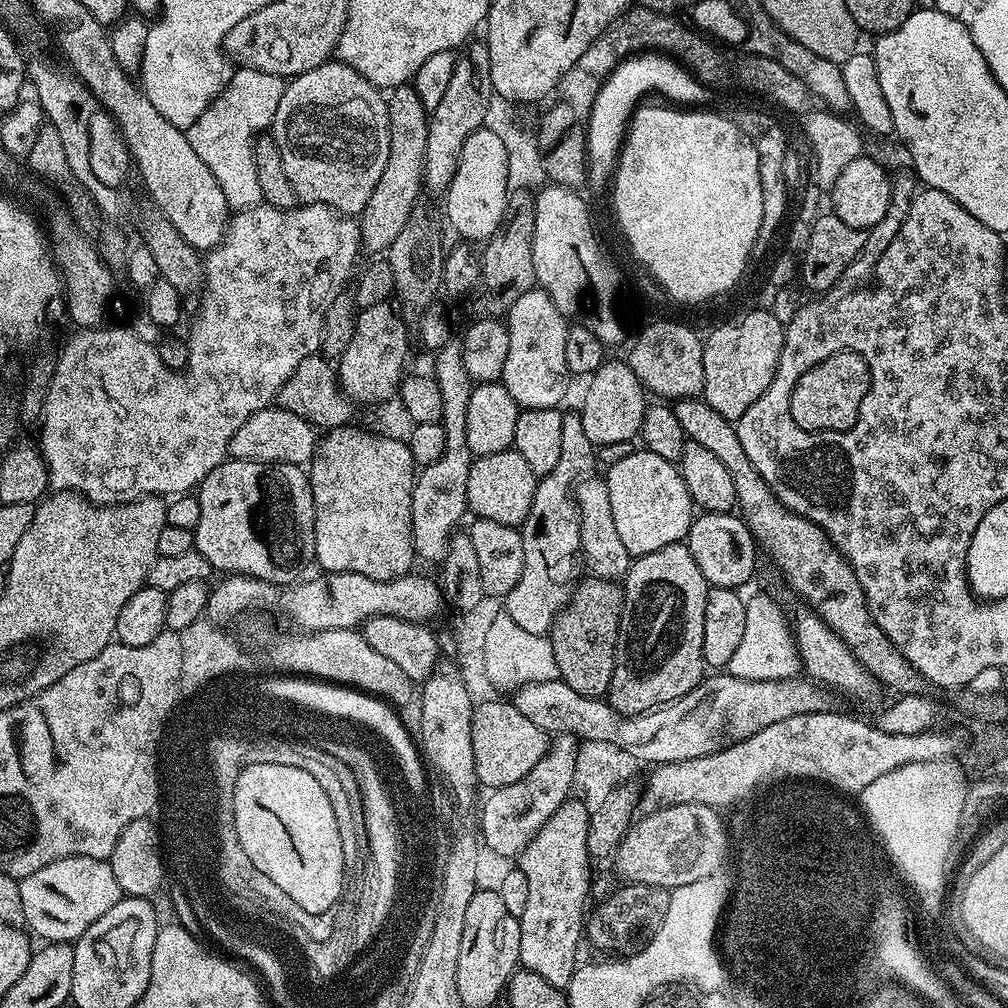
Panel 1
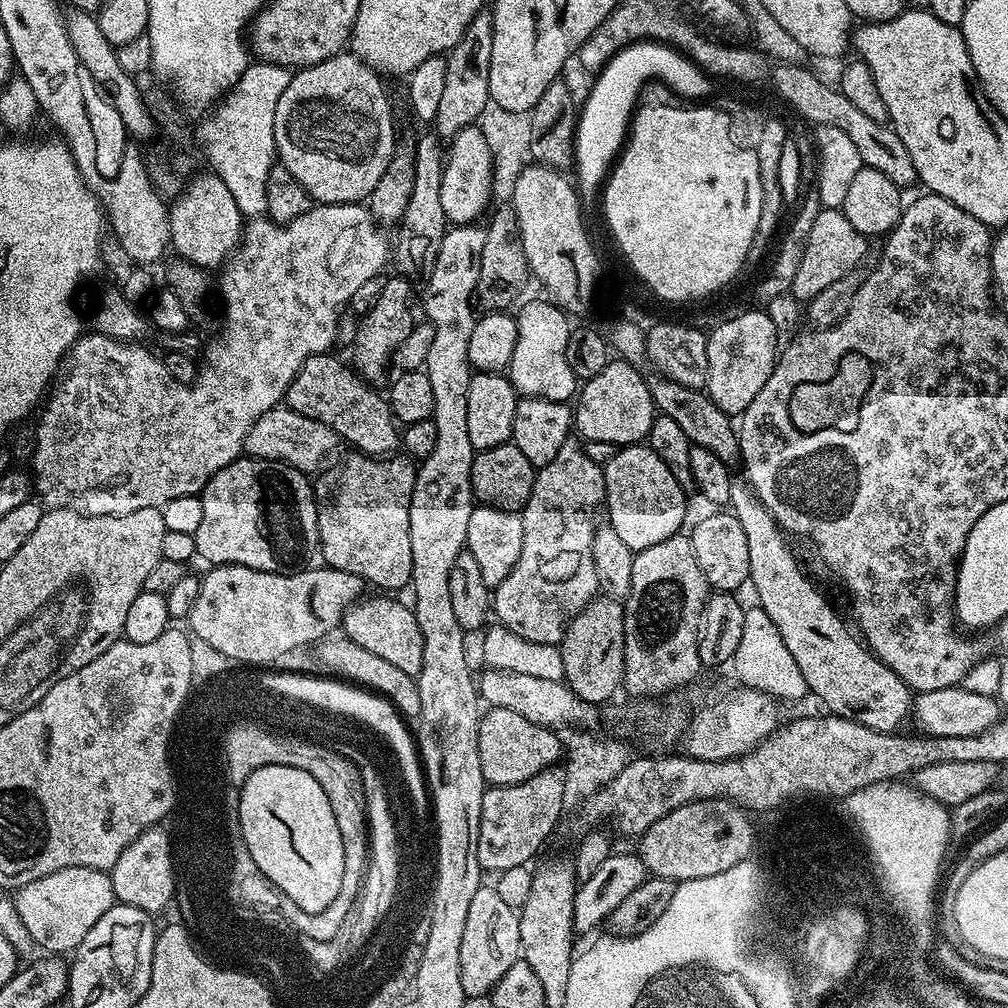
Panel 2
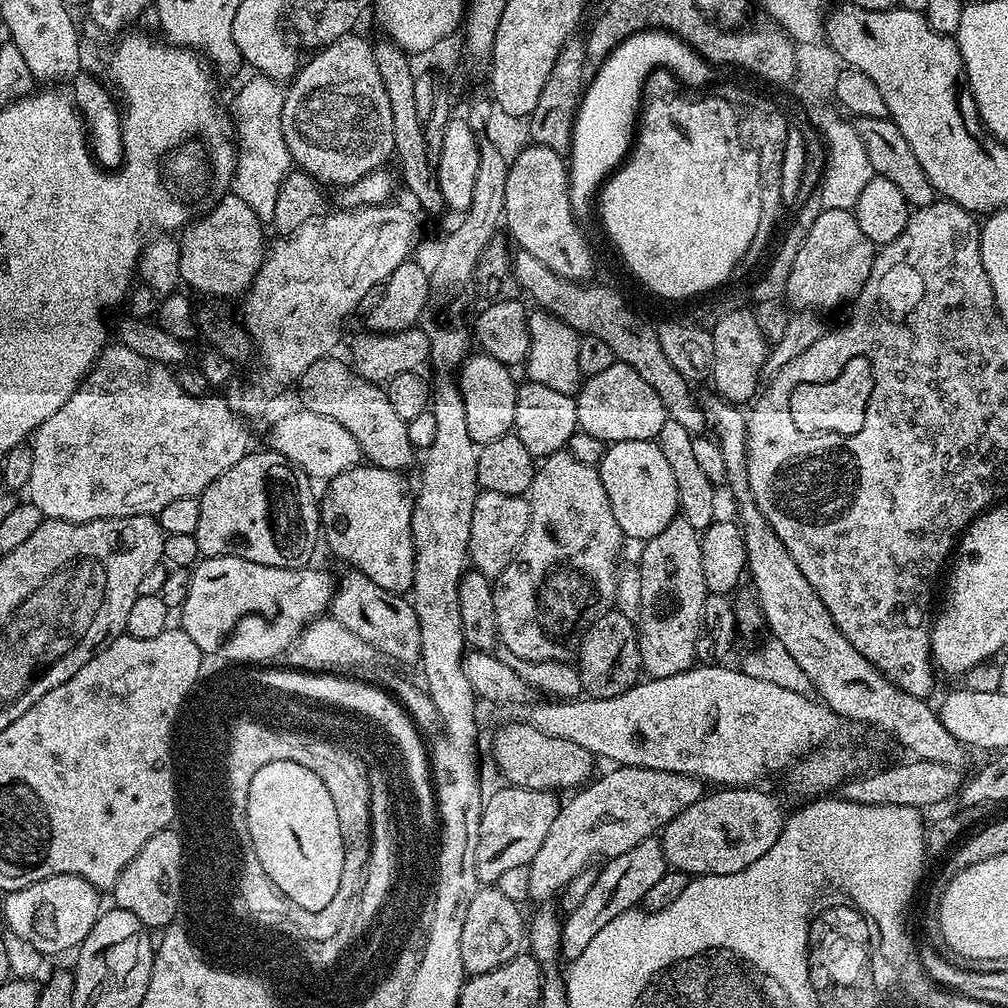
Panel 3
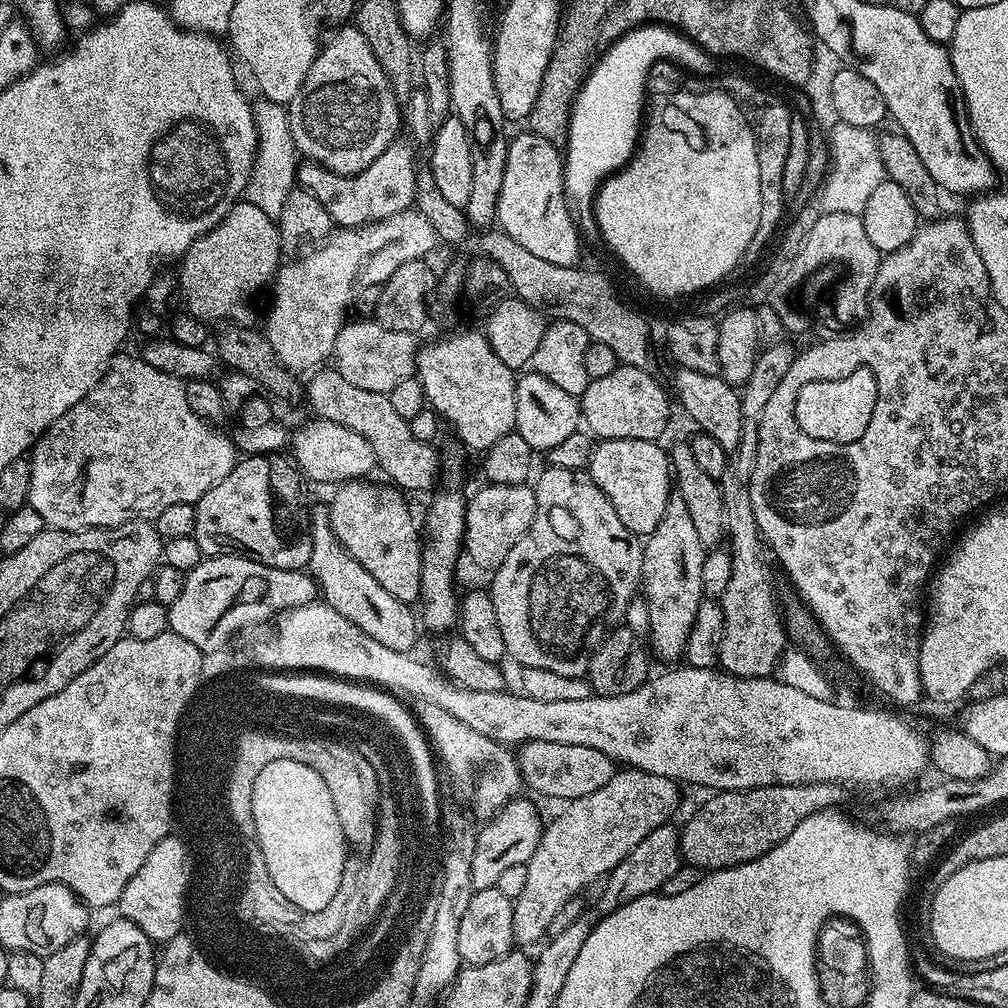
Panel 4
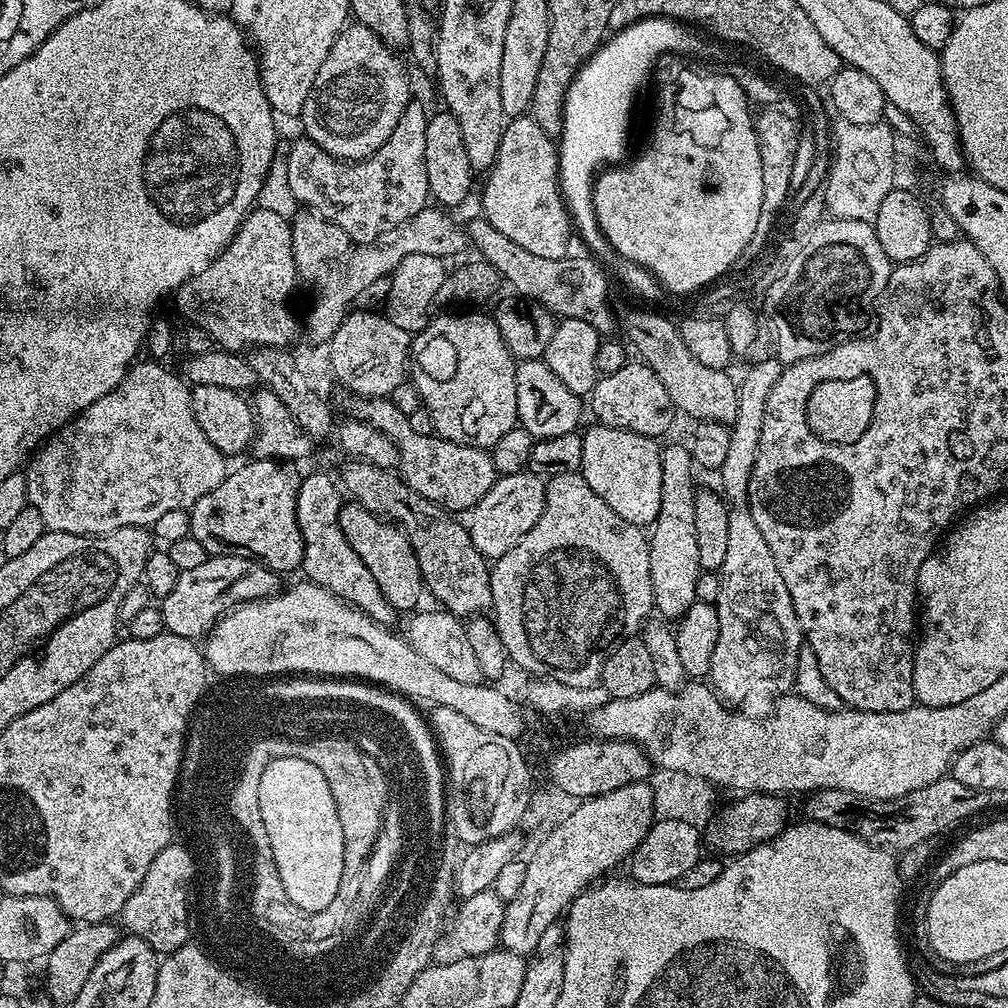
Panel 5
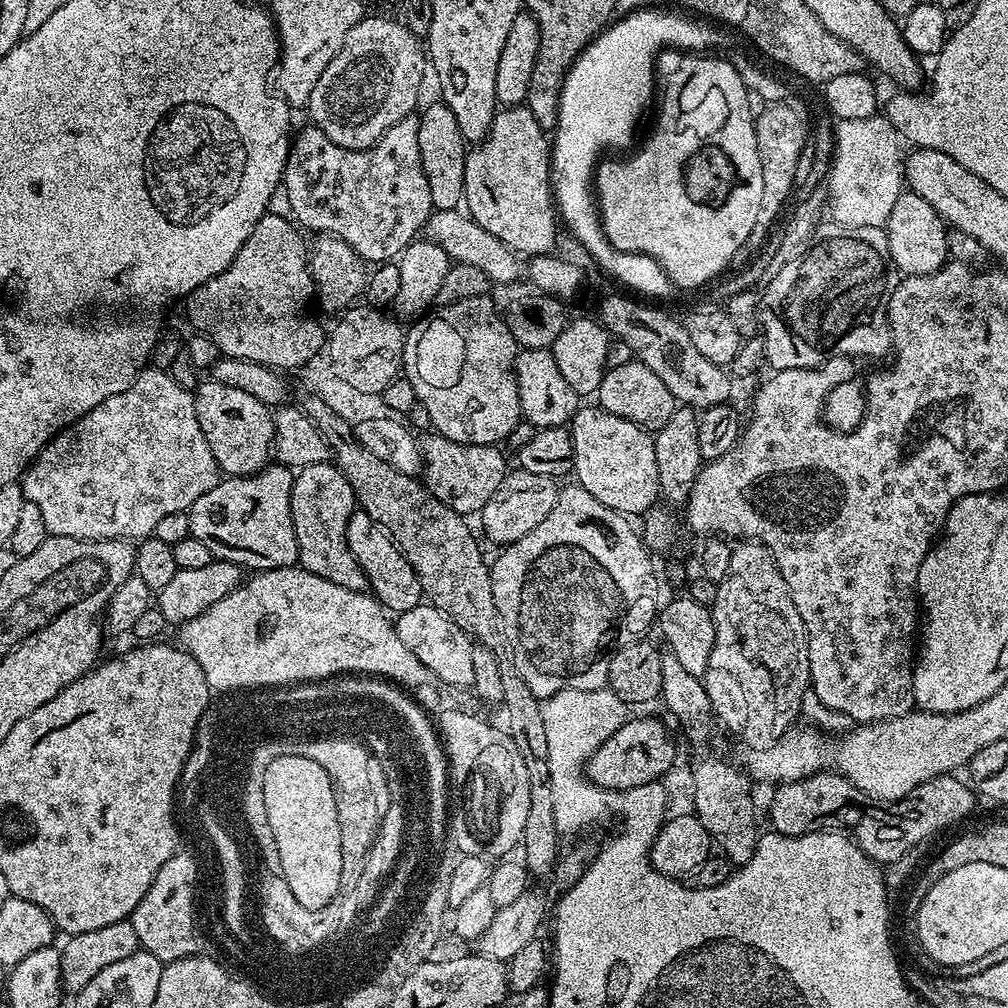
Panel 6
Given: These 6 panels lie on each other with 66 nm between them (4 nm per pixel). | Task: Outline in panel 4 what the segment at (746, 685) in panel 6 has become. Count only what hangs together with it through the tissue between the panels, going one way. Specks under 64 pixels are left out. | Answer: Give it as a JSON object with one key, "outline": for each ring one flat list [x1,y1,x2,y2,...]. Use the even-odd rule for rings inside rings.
{"outline":[[788,342,769,344,757,355,754,370,750,370,750,378,742,385,740,392,742,438,736,449,729,455,726,470,722,470,718,481,724,503,724,527,730,540,732,536,730,582,726,585,726,594,722,594,718,601,724,615,719,665,729,675,769,677,779,665,779,659,789,643,784,627,782,604,776,601,772,572,764,561,766,545,760,535,758,522,754,518,750,482,754,474,754,466,758,462,758,430,762,410,766,402,770,402,774,390,778,390,778,382,782,382,786,370,790,370,797,355,797,349,792,349]]}

